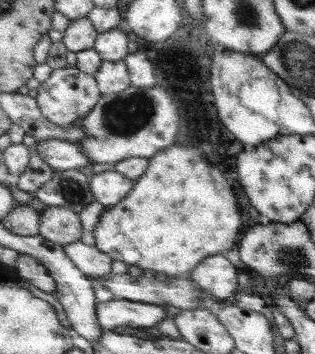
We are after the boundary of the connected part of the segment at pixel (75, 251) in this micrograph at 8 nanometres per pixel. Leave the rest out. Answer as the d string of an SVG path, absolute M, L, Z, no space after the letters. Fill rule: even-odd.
M75 241L69 245L63 245L65 253L75 261L75 265L87 273L87 275L109 275L111 273L111 259L99 251L95 245Z

